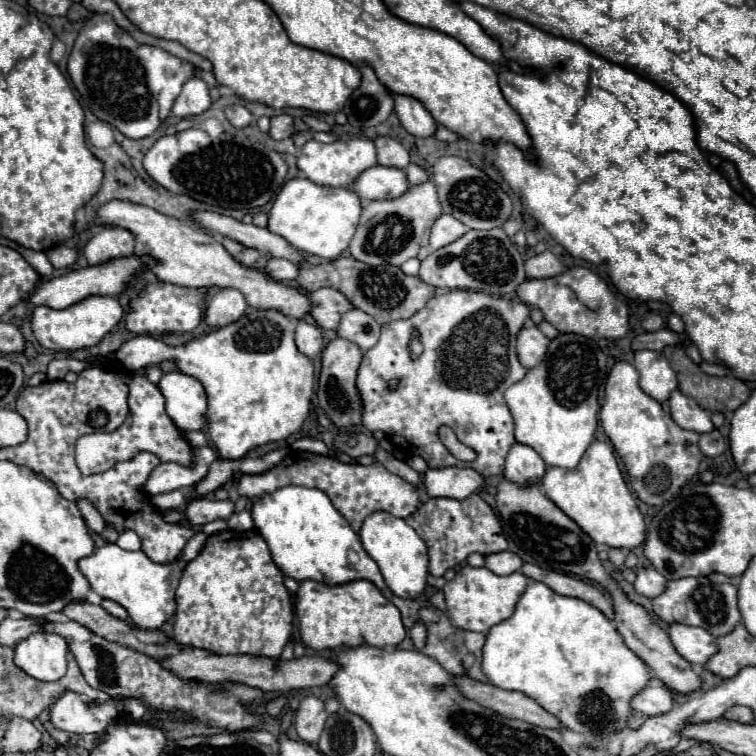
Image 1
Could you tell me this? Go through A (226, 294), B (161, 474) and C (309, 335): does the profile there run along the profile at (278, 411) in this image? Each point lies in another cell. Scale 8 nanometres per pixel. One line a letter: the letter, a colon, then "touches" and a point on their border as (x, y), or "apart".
A: touches (233, 321)
B: touches (213, 450)
C: touches (296, 344)

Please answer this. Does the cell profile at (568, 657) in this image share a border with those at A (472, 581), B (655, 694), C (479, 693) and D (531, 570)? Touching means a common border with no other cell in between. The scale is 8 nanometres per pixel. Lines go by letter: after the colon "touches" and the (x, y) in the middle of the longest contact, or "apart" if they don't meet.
A: touches (513, 611)
B: touches (632, 698)
C: touches (531, 698)
D: touches (572, 597)

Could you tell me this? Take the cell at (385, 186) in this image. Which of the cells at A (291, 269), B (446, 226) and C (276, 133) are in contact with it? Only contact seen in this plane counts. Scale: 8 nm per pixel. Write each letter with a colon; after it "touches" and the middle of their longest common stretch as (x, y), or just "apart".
A: apart
B: apart
C: apart

